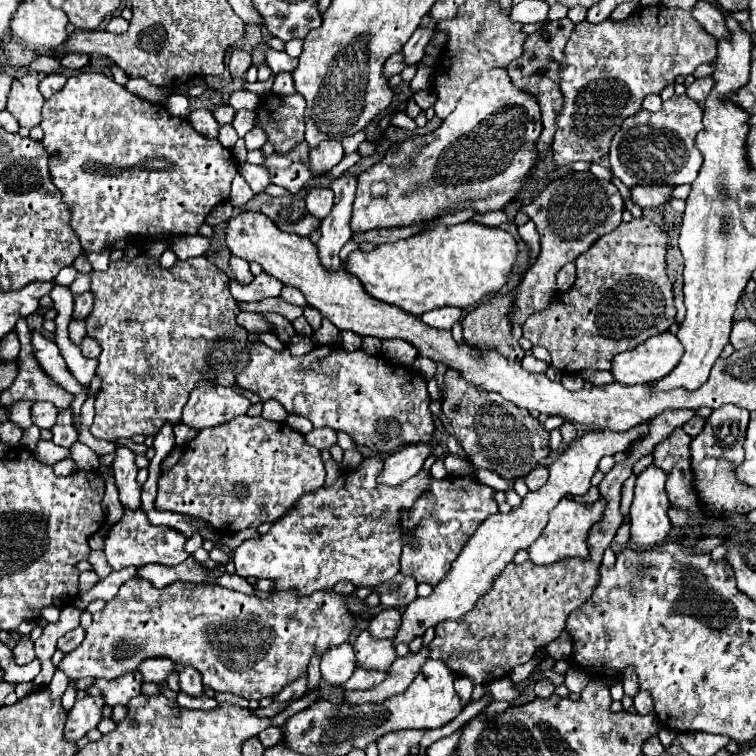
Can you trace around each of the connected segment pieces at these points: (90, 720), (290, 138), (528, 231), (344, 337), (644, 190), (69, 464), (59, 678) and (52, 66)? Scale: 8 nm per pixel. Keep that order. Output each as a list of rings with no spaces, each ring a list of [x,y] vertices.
[[[86,696],[82,700],[76,700],[64,728],[66,740],[80,740],[86,732],[94,730],[102,720],[104,704],[106,702],[102,700],[102,696]]]
[[[272,94],[260,100],[260,106],[256,108],[256,126],[264,128],[268,142],[274,144],[276,152],[288,152],[304,138],[304,110],[306,100],[302,94]]]
[[[532,222],[524,224],[522,230],[520,230],[520,236],[530,244],[530,248],[532,248],[532,258],[536,258],[538,252],[540,252],[540,240],[538,240],[538,232],[536,232],[534,224],[532,224]]]
[[[340,332],[340,344],[344,350],[356,350],[362,346],[362,336],[358,336],[356,332]]]
[[[634,186],[632,200],[640,208],[652,208],[652,206],[660,206],[664,202],[670,202],[672,190],[674,188],[666,188],[666,186]]]
[[[66,458],[66,460],[56,462],[52,468],[54,468],[54,474],[56,474],[56,476],[68,476],[68,474],[76,472],[76,464],[74,464],[72,458]]]
[[[56,668],[54,678],[52,678],[52,682],[50,682],[50,692],[52,692],[52,696],[54,696],[54,698],[62,696],[64,690],[66,690],[66,686],[68,686],[68,676],[66,676],[60,668]]]
[[[38,54],[32,62],[30,62],[30,68],[28,72],[36,72],[36,74],[52,74],[52,72],[58,72],[62,68],[60,60],[58,58],[52,58],[50,54]]]

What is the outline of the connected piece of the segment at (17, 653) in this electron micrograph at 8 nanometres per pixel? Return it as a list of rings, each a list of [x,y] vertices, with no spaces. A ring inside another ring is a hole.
[[[24,640],[24,642],[18,642],[14,646],[14,660],[16,664],[28,664],[32,662],[36,656],[34,656],[34,646],[32,646],[32,640]]]

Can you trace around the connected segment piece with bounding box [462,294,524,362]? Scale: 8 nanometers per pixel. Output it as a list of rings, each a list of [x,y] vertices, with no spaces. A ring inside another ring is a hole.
[[[496,294],[492,300],[482,302],[462,320],[464,340],[468,344],[478,344],[478,348],[494,348],[494,352],[502,352],[508,360],[520,362],[524,350],[518,340],[512,338],[512,328],[506,320],[510,308],[512,298],[508,294]]]

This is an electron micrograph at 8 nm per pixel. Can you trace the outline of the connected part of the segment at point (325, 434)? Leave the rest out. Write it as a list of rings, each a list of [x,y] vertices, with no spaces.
[[[314,428],[304,438],[310,446],[314,446],[318,450],[330,450],[336,444],[336,432],[330,428]]]

